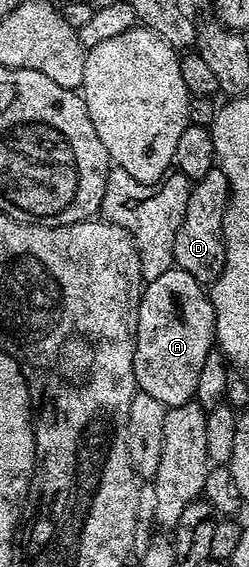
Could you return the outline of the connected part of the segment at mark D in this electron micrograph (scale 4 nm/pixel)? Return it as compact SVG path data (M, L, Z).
M220 168L210 170L208 176L197 179L190 187L188 208L174 241L174 266L191 274L197 282L211 284L222 274L226 263L222 225L229 202L230 181Z

